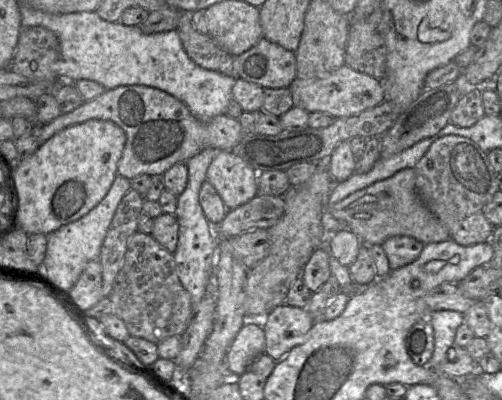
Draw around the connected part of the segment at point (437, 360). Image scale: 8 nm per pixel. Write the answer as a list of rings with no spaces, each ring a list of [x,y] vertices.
[[[454,310],[429,313],[429,322],[434,329],[434,352],[427,363],[429,368],[441,372],[441,367],[448,361],[448,349],[456,346],[456,331],[463,321],[464,315]]]

